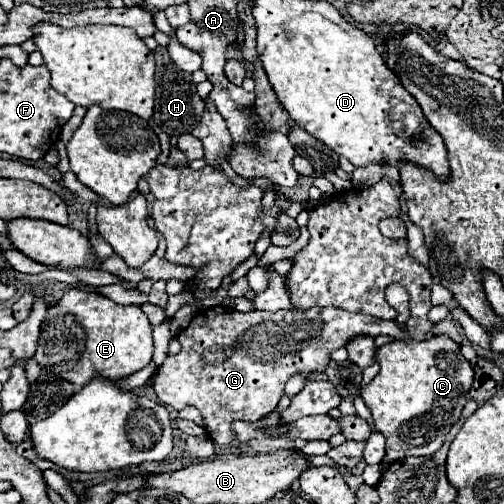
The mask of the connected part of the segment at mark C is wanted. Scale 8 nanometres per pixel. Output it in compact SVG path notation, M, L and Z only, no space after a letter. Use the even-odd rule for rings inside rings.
M430 336L422 342L412 338L394 340L378 348L376 360L380 362L380 372L370 384L362 388L360 394L374 416L376 428L386 436L386 458L382 468L388 468L398 458L434 454L436 450L442 448L450 428L460 420L462 408L468 400L468 390L472 388L472 380L474 380L470 362L460 354L460 344L456 344L448 336ZM414 418L416 418L416 426L406 426Z

